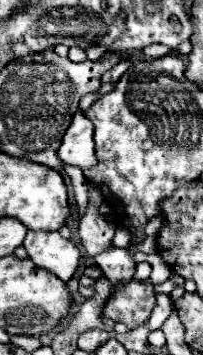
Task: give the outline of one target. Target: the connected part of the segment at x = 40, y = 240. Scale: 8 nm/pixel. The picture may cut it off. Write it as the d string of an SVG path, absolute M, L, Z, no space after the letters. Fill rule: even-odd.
M28 230L24 238L24 248L28 252L28 258L40 270L48 270L64 282L74 276L80 252L70 240L62 238L58 232Z

